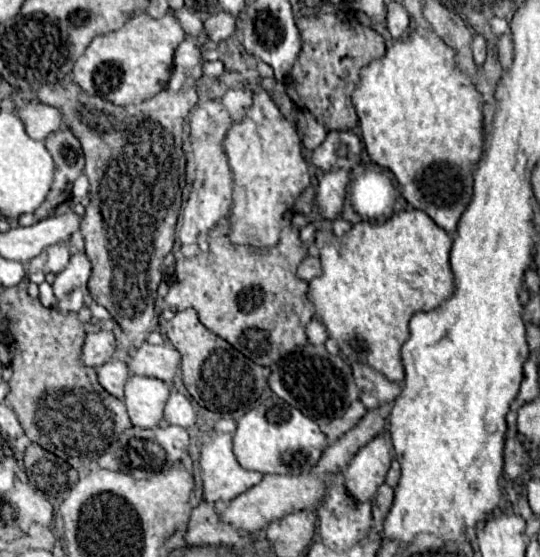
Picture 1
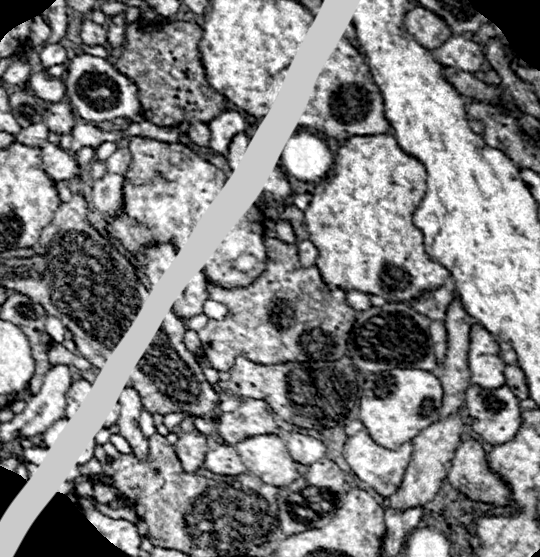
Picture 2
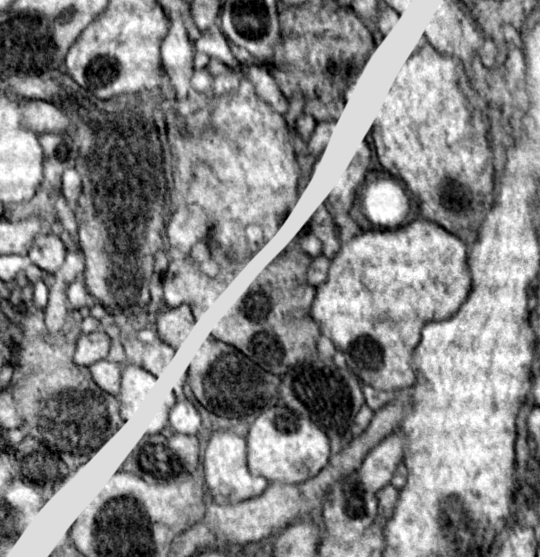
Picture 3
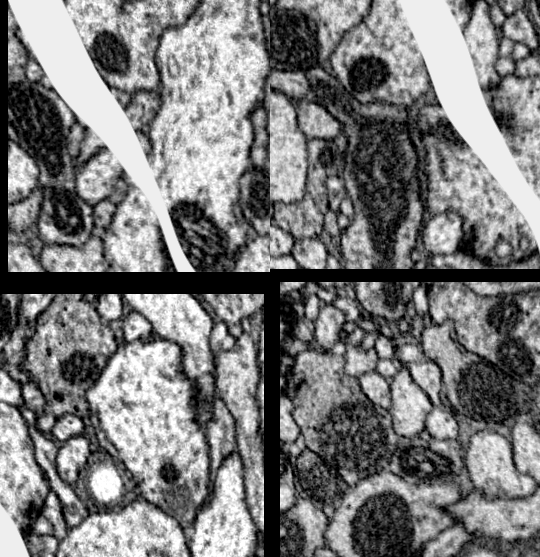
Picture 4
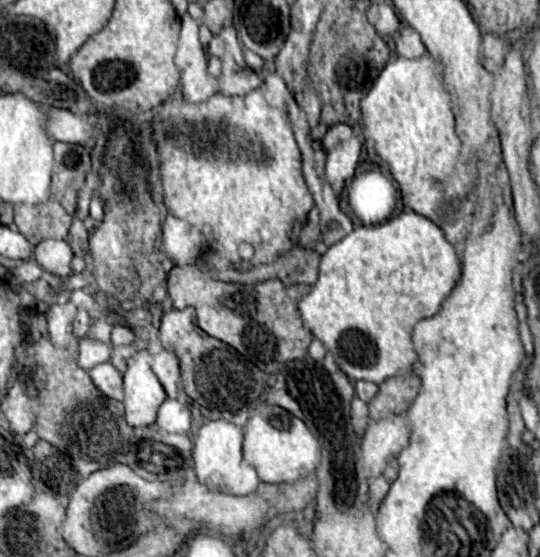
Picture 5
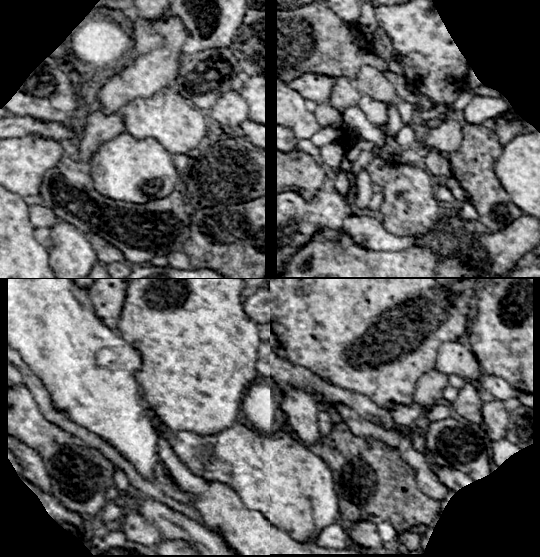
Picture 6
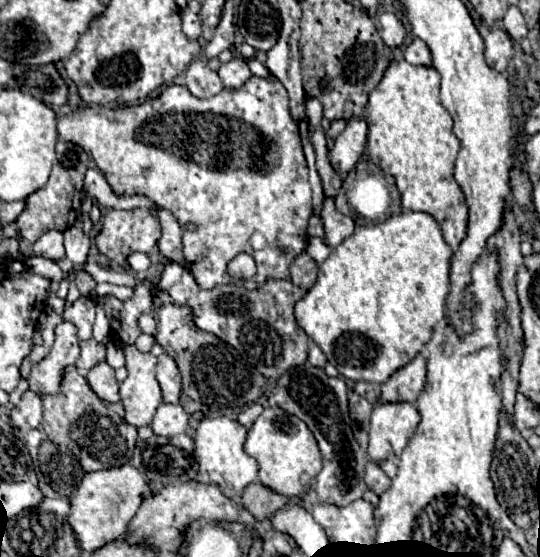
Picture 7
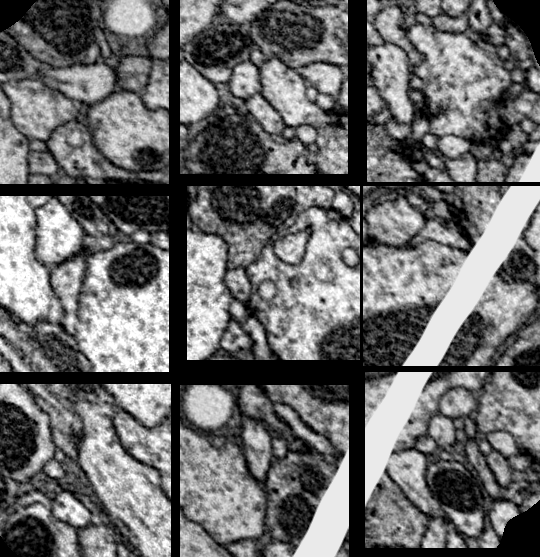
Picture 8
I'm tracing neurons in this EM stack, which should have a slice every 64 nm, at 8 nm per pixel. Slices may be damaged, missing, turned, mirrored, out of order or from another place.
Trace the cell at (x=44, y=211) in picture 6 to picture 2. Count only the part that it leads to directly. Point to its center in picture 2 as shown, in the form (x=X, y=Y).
(x=516, y=380)

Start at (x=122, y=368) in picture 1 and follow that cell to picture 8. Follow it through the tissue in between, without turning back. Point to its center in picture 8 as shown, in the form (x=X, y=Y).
(x=326, y=78)

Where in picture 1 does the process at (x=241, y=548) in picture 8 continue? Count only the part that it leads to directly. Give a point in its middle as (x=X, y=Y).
(x=397, y=17)

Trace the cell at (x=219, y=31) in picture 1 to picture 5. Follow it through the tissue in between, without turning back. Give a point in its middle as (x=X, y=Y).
(x=219, y=12)

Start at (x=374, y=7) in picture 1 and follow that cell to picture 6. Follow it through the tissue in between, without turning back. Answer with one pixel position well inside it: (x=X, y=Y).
(x=364, y=533)

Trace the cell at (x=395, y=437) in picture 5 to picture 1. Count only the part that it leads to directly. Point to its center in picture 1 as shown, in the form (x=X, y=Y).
(x=362, y=479)

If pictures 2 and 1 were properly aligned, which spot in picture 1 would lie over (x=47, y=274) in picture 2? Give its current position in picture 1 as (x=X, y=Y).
(x=110, y=140)

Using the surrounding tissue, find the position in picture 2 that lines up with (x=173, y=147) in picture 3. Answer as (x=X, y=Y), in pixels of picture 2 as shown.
(x=110, y=237)

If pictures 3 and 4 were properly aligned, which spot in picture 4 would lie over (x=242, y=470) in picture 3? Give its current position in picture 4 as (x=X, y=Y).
(x=509, y=470)

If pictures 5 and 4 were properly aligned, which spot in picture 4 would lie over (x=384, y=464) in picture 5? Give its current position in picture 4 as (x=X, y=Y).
(x=109, y=185)

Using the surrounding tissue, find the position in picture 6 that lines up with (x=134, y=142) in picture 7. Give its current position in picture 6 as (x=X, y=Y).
(x=469, y=270)

